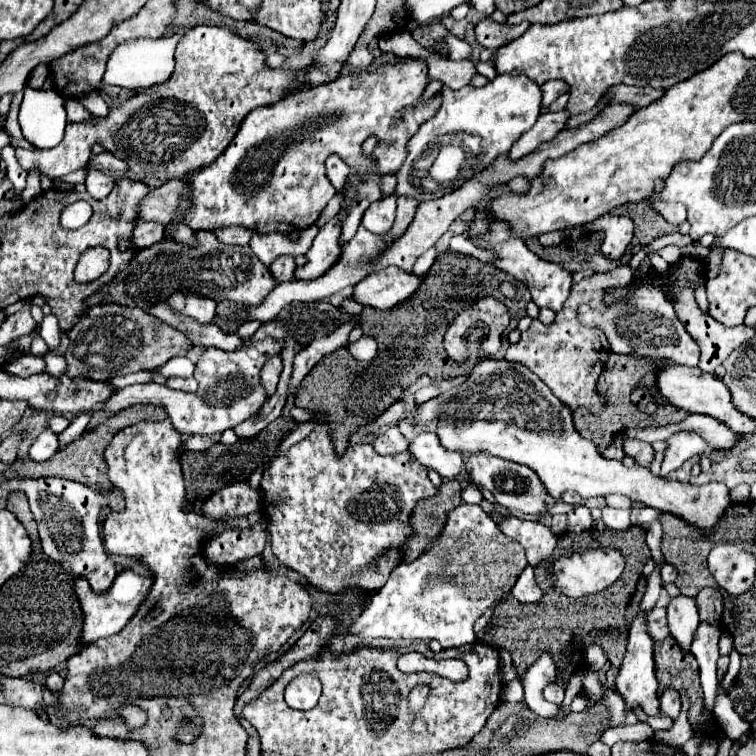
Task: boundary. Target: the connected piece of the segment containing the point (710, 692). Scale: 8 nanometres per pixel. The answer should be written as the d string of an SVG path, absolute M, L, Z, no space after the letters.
M699 624L697 632L695 632L695 640L691 646L691 654L697 658L699 662L699 674L701 674L701 686L703 686L703 694L705 694L705 710L707 714L713 712L713 704L715 704L715 696L717 696L717 658L719 658L719 642L721 636L721 628L713 626L713 624Z

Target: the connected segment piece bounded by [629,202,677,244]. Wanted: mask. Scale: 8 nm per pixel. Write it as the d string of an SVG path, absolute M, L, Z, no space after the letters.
M643 202L631 204L631 206L629 206L629 214L631 214L631 220L635 222L633 244L649 244L649 242L653 242L653 240L659 238L659 236L677 232L675 226L667 224L665 218L659 216L657 212L645 208Z

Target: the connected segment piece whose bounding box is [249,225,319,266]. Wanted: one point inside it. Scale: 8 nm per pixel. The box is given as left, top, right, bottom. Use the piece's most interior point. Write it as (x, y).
(266, 247)

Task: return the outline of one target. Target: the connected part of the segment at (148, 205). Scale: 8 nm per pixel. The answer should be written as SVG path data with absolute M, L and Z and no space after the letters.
M169 180L167 184L151 190L147 198L143 198L139 210L141 210L141 222L143 220L155 220L161 224L167 224L173 218L173 212L177 208L179 196L185 192L185 182L181 180Z

